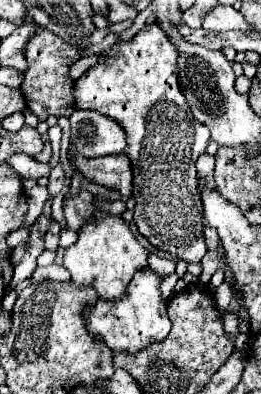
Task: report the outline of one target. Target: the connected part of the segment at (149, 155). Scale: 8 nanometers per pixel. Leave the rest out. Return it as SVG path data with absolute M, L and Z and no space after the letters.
M158 23L144 25L128 41L116 41L108 51L98 55L98 63L92 65L76 83L74 99L78 109L92 109L102 115L114 117L128 135L126 155L134 165L134 221L138 231L158 249L176 255L184 261L200 261L206 253L204 245L204 219L202 201L198 197L198 173L196 159L206 151L210 141L210 129L192 117L190 105L186 103L180 83L178 83L178 51L170 37Z

